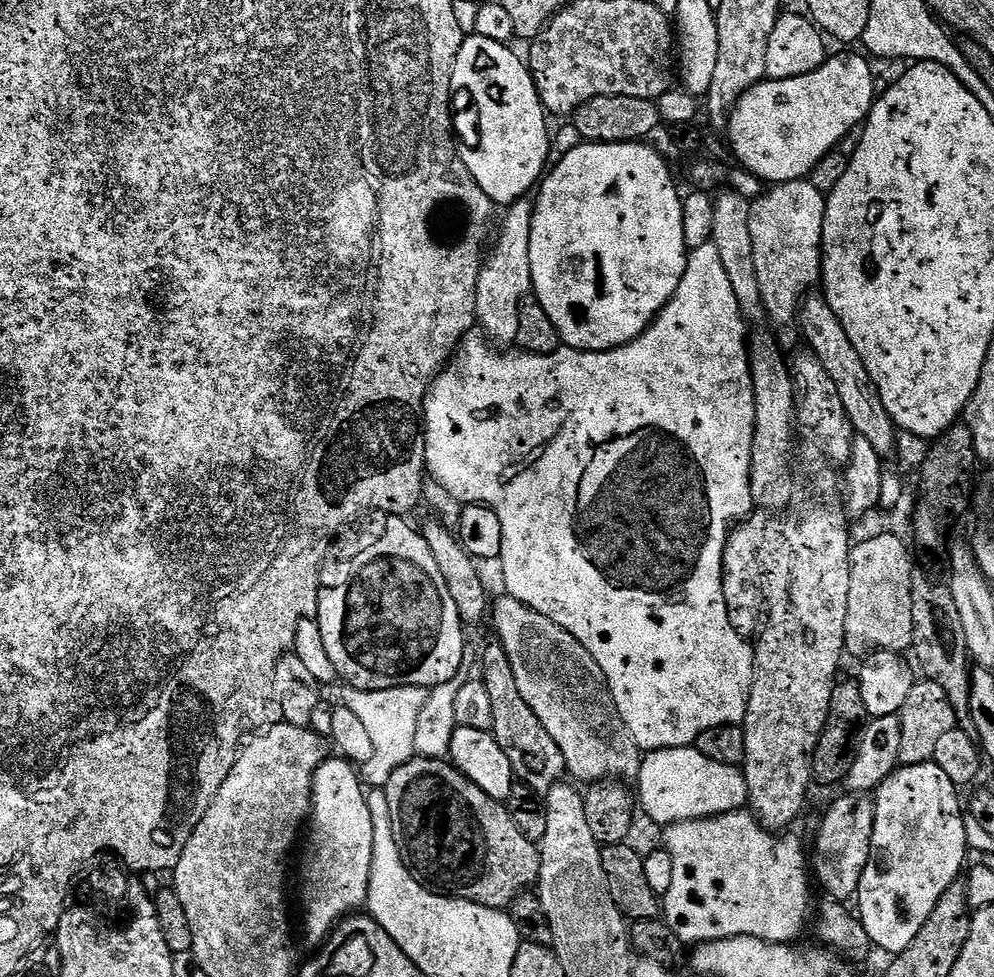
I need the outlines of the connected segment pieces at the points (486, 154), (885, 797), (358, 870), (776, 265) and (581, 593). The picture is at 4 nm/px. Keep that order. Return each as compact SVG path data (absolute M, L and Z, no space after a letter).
M476 33L467 35L451 74L459 101L470 100L476 111L476 116L458 111L453 115L453 129L461 142L458 158L474 182L482 186L482 194L496 206L525 199L528 191L543 178L544 163L550 157L550 128L544 121L546 109L525 61L508 47Z
M929 762L897 767L874 793L876 809L870 838L870 858L866 862L866 870L862 870L862 882L856 891L854 904L860 907L858 919L869 941L887 954L906 950L906 946L914 942L918 930L922 930L926 918L930 918L930 910L938 906L938 898L942 898L942 894L946 894L949 886L965 871L964 859L970 855L970 849L965 817L962 815L962 800L960 804L956 792L957 784L946 778L942 766Z
M343 758L325 760L324 765L312 776L312 799L310 801L310 828L312 824L312 833L308 836L308 857L304 860L304 877L300 880L300 900L304 903L304 932L308 935L308 940L313 946L323 944L332 933L333 928L344 917L353 915L357 910L363 909L368 902L368 887L370 886L370 874L372 873L372 863L374 862L374 846L378 843L378 836L376 836L376 820L372 817L372 808L368 805L364 792L366 793L366 788L358 775L357 769Z
M805 178L769 187L763 195L751 201L751 215L760 216L757 277L771 323L788 324L791 320L793 323L797 319L802 297L811 293L815 284L817 287L821 283L825 199L825 193L817 190L811 179Z
M709 242L706 246L691 249L687 255L685 274L682 275L682 280L668 304L665 304L664 309L660 311L660 315L652 321L652 325L642 335L620 348L606 350L605 352L580 352L576 348L561 346L557 348L554 354L530 354L519 350L497 350L480 334L465 336L453 352L452 359L445 364L443 372L432 383L432 389L428 391L428 397L424 399L424 414L422 417L424 462L427 475L431 479L437 480L455 500L460 501L461 505L482 504L484 507L494 510L494 514L498 514L498 522L502 522L502 554L498 564L499 567L504 567L503 591L507 595L513 596L518 602L525 604L527 608L533 608L538 614L550 618L558 626L562 626L562 630L574 634L577 642L586 646L586 650L590 650L594 662L598 662L598 666L602 666L602 674L606 674L606 682L610 686L612 697L618 706L618 714L622 718L626 730L630 730L634 742L640 747L641 753L644 754L666 750L667 748L686 748L695 745L698 734L702 734L702 730L714 730L714 726L743 725L744 716L748 713L752 683L756 677L756 653L753 645L741 636L735 626L732 625L732 618L728 614L726 598L724 597L724 547L728 541L728 534L732 531L734 525L743 521L754 508L750 490L750 464L751 442L754 439L755 428L755 404L751 368L748 361L749 345L746 343L746 332L744 334L746 323L715 246Z

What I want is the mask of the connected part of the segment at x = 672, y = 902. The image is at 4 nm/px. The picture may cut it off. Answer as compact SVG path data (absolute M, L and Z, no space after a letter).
M741 810L738 812L727 812L721 816L711 816L701 820L687 820L677 824L669 824L663 829L663 847L670 854L674 862L674 879L670 882L670 890L662 897L662 919L664 923L674 930L674 934L679 938L681 945L695 946L705 944L711 940L725 940L726 938L738 938L739 936L749 936L750 938L762 938L771 944L792 944L795 936L804 928L804 923L808 920L808 907L812 904L812 892L808 889L810 884L810 872L800 859L805 859L806 848L800 845L800 840L792 834L777 834L769 832L767 828L760 825L760 821L752 815L751 811Z

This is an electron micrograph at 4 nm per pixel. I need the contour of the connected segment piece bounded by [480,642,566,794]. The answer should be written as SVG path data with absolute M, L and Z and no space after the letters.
M491 642L484 648L480 656L480 668L486 690L490 693L490 703L494 710L494 726L492 735L496 737L498 746L502 746L502 754L510 758L512 775L519 783L529 784L538 794L546 794L556 784L565 779L566 769L562 750L558 750L558 742L546 734L546 726L538 722L538 714L526 706L522 694L518 690L518 682L514 679L514 670L510 666L510 658L506 658L506 650L498 642Z

